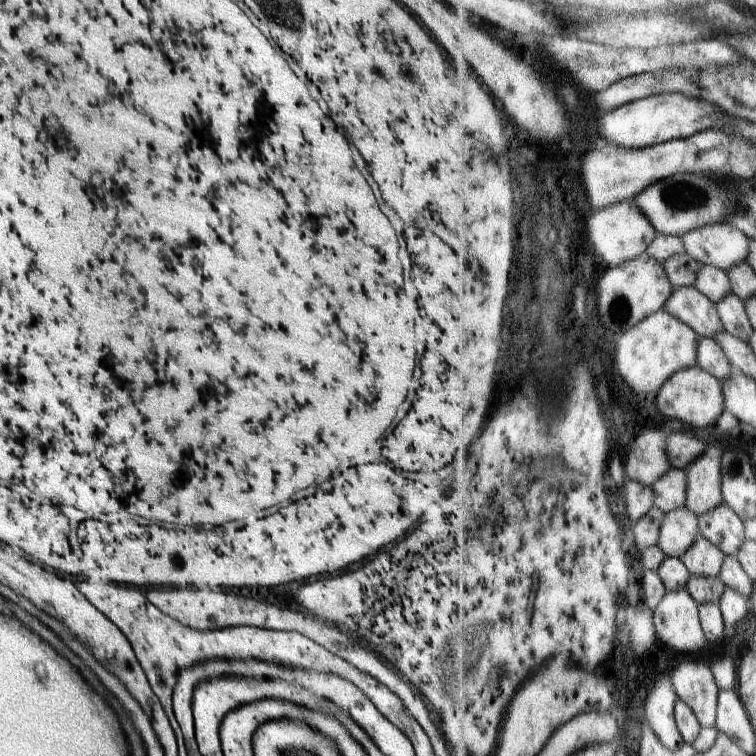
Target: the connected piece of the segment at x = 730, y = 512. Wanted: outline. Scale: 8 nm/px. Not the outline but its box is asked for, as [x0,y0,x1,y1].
[700,503,750,557]

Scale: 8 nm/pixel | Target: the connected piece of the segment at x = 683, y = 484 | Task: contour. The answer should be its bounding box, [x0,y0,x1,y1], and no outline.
[654,469,690,512]

